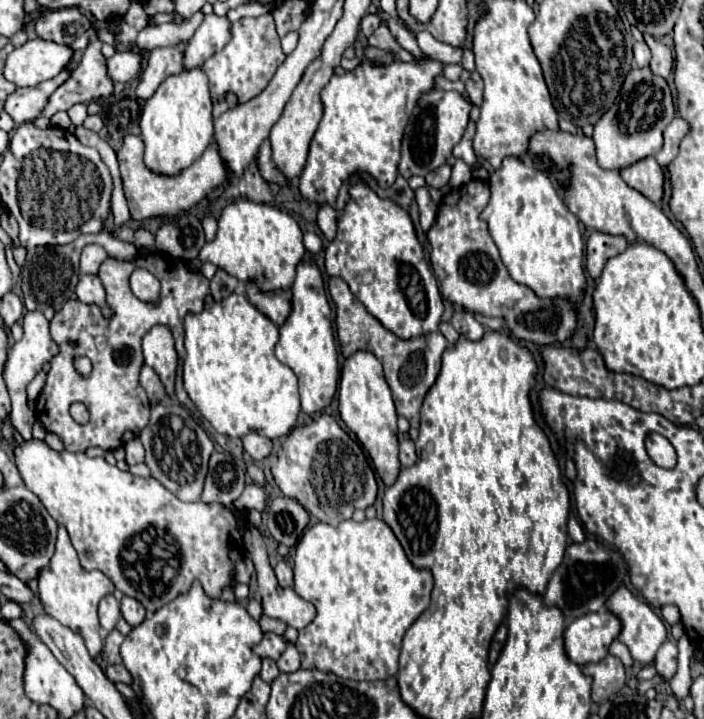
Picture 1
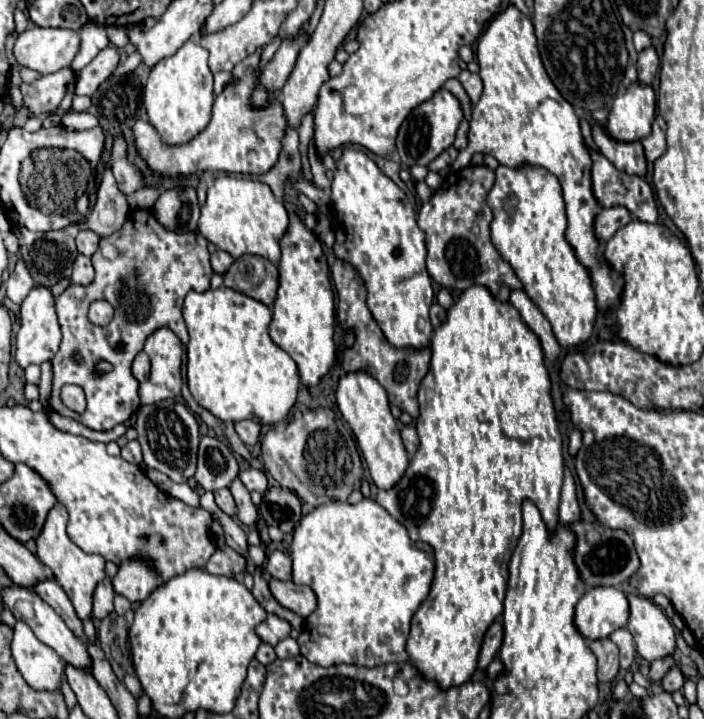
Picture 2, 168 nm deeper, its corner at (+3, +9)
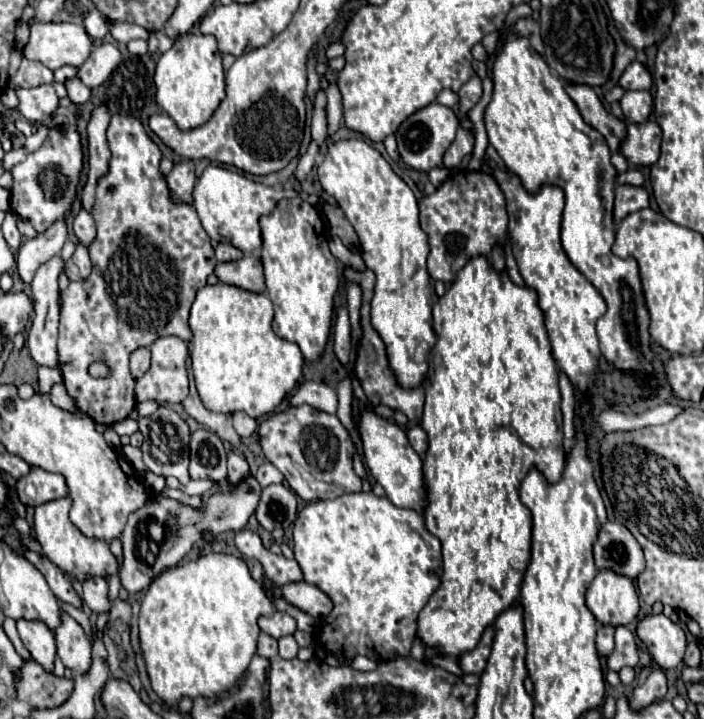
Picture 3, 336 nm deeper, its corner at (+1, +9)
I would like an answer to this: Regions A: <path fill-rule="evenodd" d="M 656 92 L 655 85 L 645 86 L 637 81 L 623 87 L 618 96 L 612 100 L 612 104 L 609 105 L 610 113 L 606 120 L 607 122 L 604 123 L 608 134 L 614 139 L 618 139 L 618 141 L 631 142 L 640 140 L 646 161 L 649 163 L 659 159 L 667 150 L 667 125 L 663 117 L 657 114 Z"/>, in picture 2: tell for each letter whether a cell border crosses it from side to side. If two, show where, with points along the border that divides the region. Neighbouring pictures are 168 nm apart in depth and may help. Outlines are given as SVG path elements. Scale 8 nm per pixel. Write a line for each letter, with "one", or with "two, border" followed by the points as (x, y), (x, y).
A: two, border (656, 113), (651, 121), (650, 133), (640, 140)

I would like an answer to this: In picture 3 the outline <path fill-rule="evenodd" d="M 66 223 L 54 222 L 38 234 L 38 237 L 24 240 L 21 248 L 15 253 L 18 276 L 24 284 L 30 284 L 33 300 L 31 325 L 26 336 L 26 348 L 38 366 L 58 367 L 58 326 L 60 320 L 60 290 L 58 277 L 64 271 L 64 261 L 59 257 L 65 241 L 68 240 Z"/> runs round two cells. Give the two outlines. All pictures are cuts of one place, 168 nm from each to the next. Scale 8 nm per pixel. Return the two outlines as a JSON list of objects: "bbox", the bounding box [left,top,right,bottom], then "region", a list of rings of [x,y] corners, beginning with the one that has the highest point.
[{"bbox":[15,222,68,284],"region":[[[54,222],[49,229],[45,230],[45,233],[38,234],[38,237],[33,239],[24,240],[21,248],[15,253],[15,270],[24,284],[32,283],[37,269],[52,257],[61,254],[63,245],[68,240],[67,231],[65,222]]]},{"bbox":[26,257,64,367],"region":[[[52,257],[41,265],[34,273],[33,282],[30,283],[33,300],[31,325],[26,336],[26,348],[31,358],[38,366],[58,367],[58,326],[60,320],[60,290],[58,277],[64,271],[64,261],[59,257]]]}]

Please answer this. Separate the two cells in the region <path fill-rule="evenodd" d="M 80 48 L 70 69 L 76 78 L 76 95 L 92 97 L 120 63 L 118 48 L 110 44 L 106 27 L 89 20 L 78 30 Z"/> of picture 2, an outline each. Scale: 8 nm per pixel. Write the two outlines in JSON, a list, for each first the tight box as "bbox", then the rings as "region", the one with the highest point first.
[{"bbox":[70,20,110,76],"region":[[[90,20],[86,25],[82,25],[78,32],[81,39],[80,48],[70,65],[76,76],[79,76],[83,67],[86,67],[102,49],[110,44],[106,27],[92,23]]]},{"bbox":[76,44,120,97],"region":[[[109,44],[102,49],[86,67],[80,71],[76,78],[76,95],[92,97],[120,63],[118,48]]]}]

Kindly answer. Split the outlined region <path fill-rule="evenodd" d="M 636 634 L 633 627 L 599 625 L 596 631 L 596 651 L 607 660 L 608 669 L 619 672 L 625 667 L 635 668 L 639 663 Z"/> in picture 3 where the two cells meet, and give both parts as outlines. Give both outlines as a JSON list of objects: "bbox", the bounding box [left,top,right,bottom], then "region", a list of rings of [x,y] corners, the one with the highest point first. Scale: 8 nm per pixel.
[{"bbox":[596,625,615,659],"region":[[[599,625],[596,631],[596,651],[599,658],[606,659],[613,653],[615,628]]]},{"bbox":[607,626,639,672],"region":[[[620,626],[615,628],[614,650],[607,658],[608,669],[619,672],[625,667],[635,668],[639,663],[636,634],[633,627]]]}]

